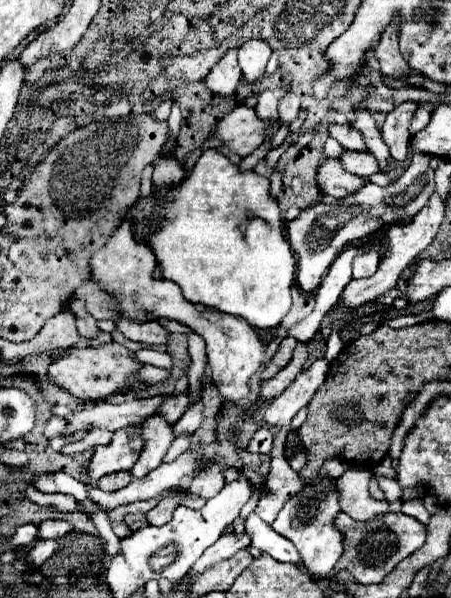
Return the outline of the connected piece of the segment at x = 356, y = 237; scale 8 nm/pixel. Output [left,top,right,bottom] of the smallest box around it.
[288,153,434,293]

